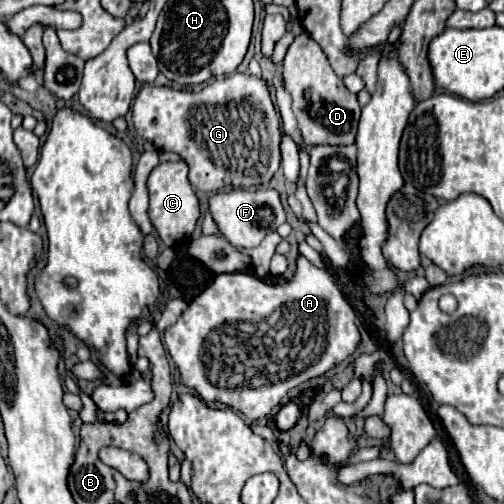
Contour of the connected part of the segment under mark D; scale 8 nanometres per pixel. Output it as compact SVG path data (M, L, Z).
M302 32L290 44L282 66L284 66L284 72L282 72L284 84L292 96L292 110L298 120L298 128L302 132L304 142L308 146L352 144L356 138L360 104L356 94L352 94L344 86L342 78L338 78L336 72L330 68L320 44L314 38L310 38L306 32Z

